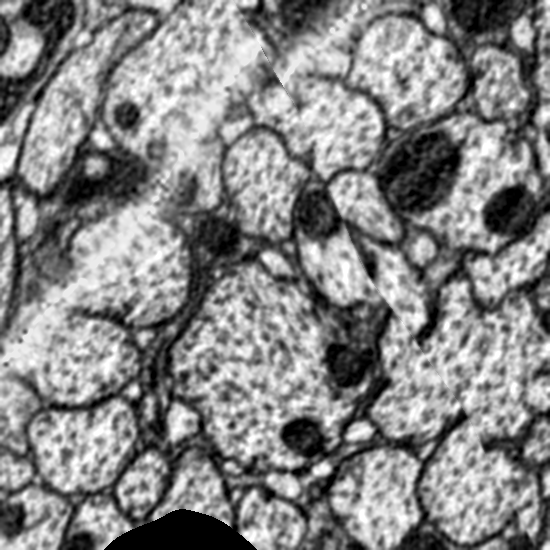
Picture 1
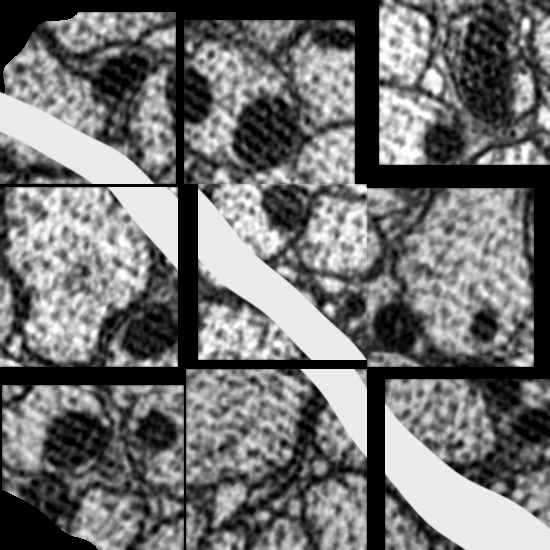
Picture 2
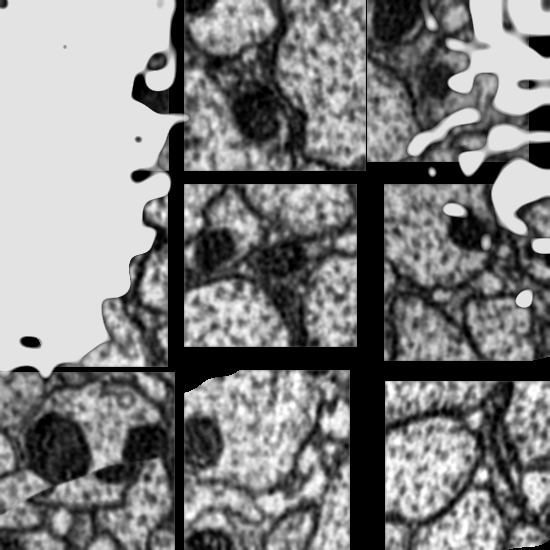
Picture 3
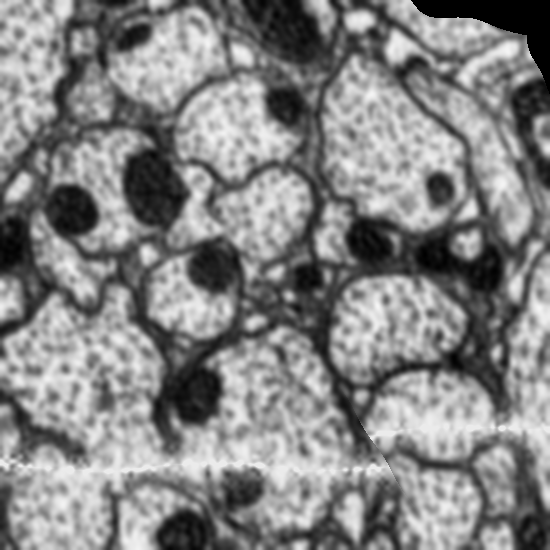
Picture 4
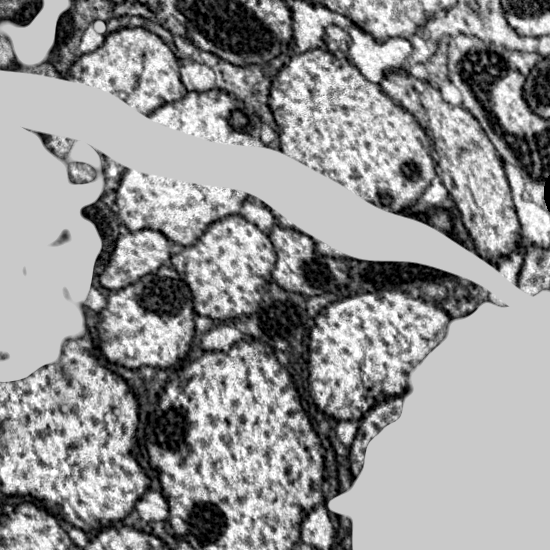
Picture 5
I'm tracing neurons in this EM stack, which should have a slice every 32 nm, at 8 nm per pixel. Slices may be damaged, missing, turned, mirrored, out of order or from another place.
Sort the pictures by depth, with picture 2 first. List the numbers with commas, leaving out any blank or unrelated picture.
2, 4, 3, 1, 5

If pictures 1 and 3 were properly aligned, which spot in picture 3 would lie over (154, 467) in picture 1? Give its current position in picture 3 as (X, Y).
(531, 539)

